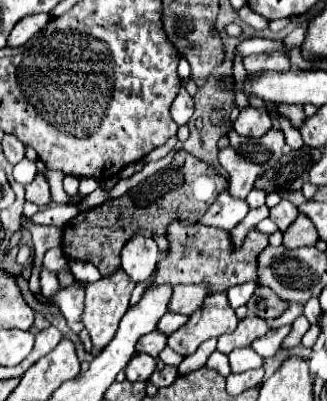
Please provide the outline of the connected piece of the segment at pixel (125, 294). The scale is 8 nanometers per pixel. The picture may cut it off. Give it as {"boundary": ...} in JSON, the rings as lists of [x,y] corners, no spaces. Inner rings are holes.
{"boundary":[[[122,268],[116,270],[110,278],[102,278],[98,282],[92,282],[86,286],[86,306],[84,306],[82,322],[84,322],[86,330],[90,332],[92,346],[96,350],[102,350],[114,338],[114,334],[118,330],[118,322],[130,306],[130,296],[132,296],[134,286],[136,284],[130,280],[130,276]]]}

